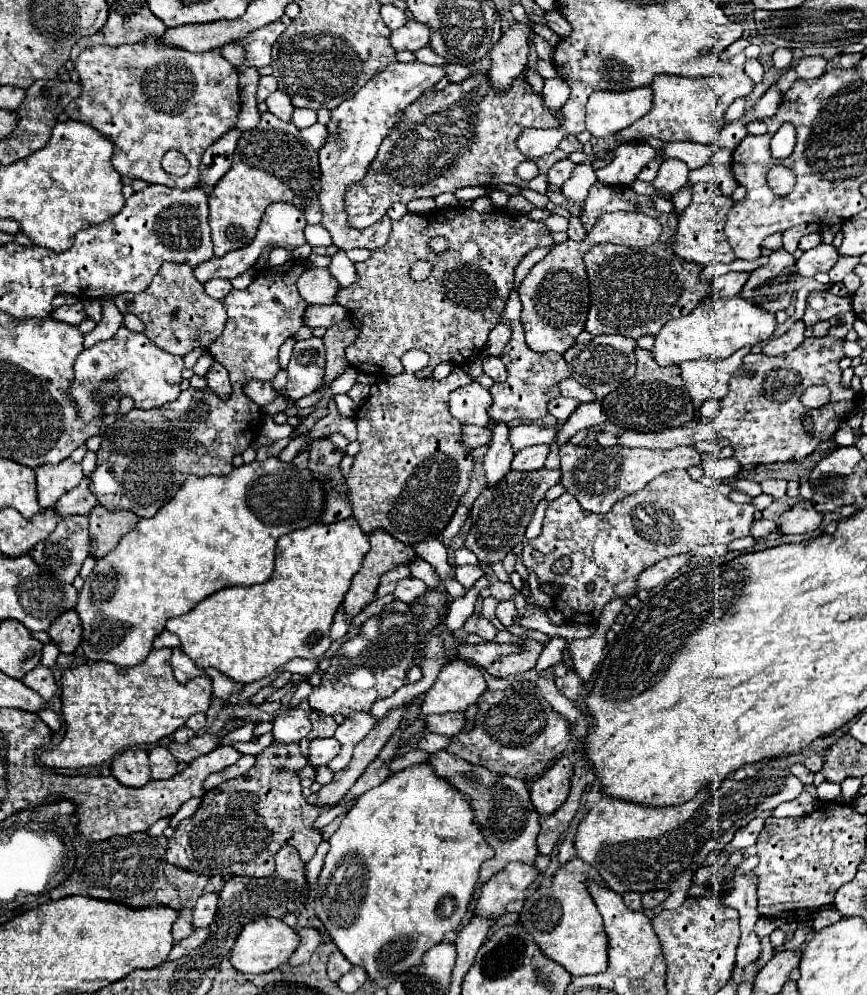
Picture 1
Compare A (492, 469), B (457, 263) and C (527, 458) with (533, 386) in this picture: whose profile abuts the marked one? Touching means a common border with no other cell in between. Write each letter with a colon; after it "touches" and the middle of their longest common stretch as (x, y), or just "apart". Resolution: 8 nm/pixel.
A: touches (501, 421)
B: touches (505, 305)
C: apart

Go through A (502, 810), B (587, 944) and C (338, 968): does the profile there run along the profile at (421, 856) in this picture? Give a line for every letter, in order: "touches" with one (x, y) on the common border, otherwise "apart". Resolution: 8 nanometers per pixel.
A: touches (473, 816)
B: apart
C: touches (345, 957)

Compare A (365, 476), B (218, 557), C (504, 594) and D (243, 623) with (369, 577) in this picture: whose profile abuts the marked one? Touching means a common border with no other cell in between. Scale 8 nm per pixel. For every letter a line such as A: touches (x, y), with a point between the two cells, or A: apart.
A: touches (391, 536)
B: apart
C: apart
D: touches (358, 570)

